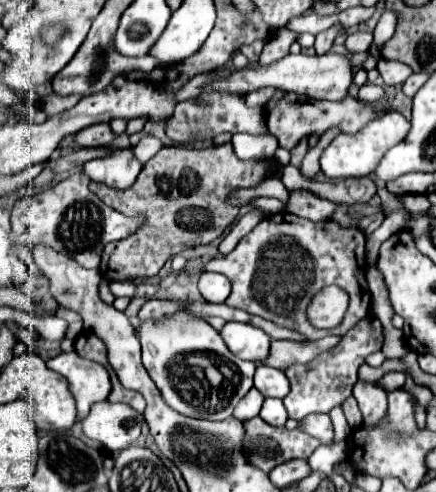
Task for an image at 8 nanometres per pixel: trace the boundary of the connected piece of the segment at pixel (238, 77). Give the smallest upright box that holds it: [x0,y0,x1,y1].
[207,53,353,101]

